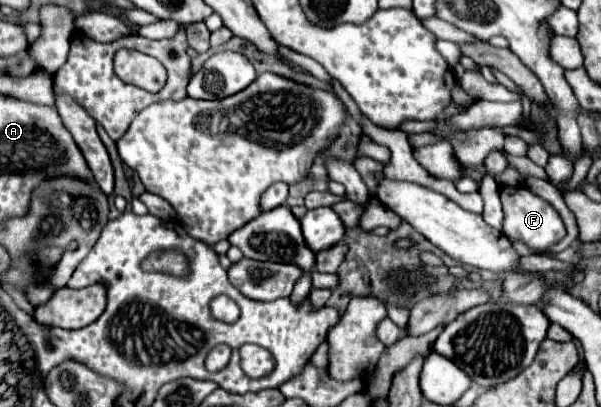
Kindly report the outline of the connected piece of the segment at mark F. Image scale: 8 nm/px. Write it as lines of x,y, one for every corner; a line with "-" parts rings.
523,185
515,187
515,189
503,187
501,189
501,203
503,203
503,213
505,213
503,229
501,229
503,235
529,245
535,253
547,253
553,245
557,245
567,235
559,213
545,199
533,195

